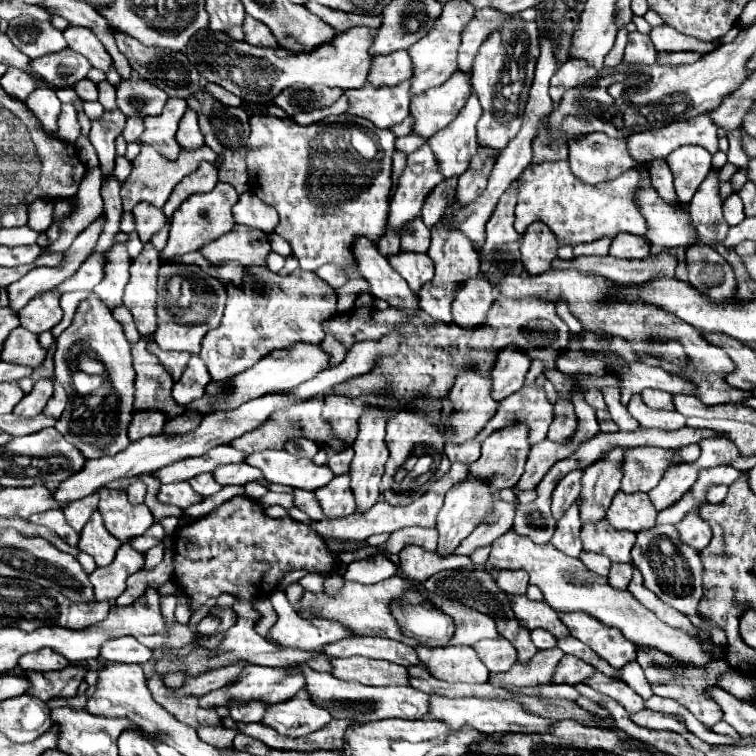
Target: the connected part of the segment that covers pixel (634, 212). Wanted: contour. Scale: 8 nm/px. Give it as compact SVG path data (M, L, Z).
M567 161L527 167L519 179L515 229L519 235L523 235L533 221L541 221L553 231L559 245L565 243L573 247L579 243L597 241L601 237L615 237L621 231L645 235L645 221L635 203L635 191L639 189L639 181L641 173L637 167L601 185L585 185L583 181L577 181L577 177L569 173Z

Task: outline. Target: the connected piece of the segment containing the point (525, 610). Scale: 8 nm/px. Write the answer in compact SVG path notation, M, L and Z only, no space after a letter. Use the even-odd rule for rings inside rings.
M525 595L521 597L509 597L513 611L517 615L517 619L521 621L521 625L525 625L527 629L547 629L553 637L561 639L561 637L569 637L569 629L565 629L565 625L561 625L557 611L549 609L549 605L545 603L537 603L537 601L529 601Z

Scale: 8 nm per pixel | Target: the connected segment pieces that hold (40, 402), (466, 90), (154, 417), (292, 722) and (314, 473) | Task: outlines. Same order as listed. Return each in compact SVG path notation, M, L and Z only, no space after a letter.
M39 379L33 391L19 401L13 413L19 417L35 417L45 409L51 395L53 395L53 379Z
M455 71L449 81L429 89L421 97L411 99L411 115L415 117L415 133L429 139L439 129L447 127L473 93L471 75Z
M153 409L135 411L133 421L129 425L129 439L137 441L145 435L157 435L163 431L165 421L167 421L167 417L161 411L153 411Z
M297 691L289 701L269 705L261 723L281 735L305 737L331 721L331 713L311 703L305 691Z
M267 449L265 453L253 453L245 459L245 463L261 469L267 483L279 483L305 491L315 491L335 477L331 475L331 469L327 465L315 465L313 459L291 455L283 449Z

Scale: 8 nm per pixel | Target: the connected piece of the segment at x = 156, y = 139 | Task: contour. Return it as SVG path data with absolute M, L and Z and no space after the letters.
M169 99L163 113L157 117L145 117L145 131L139 139L139 143L147 143L151 147L155 147L165 159L173 159L177 161L181 147L175 141L175 133L177 133L177 125L181 121L181 117L187 111L187 101L185 99Z

